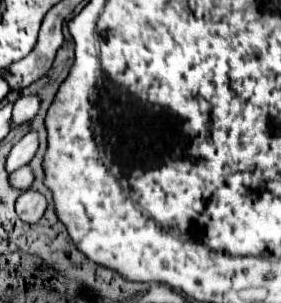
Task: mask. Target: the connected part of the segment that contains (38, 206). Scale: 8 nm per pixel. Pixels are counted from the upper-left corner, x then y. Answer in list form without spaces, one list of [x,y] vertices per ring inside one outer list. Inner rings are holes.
[[[28,189],[16,201],[16,213],[24,223],[36,223],[46,211],[46,197]]]

